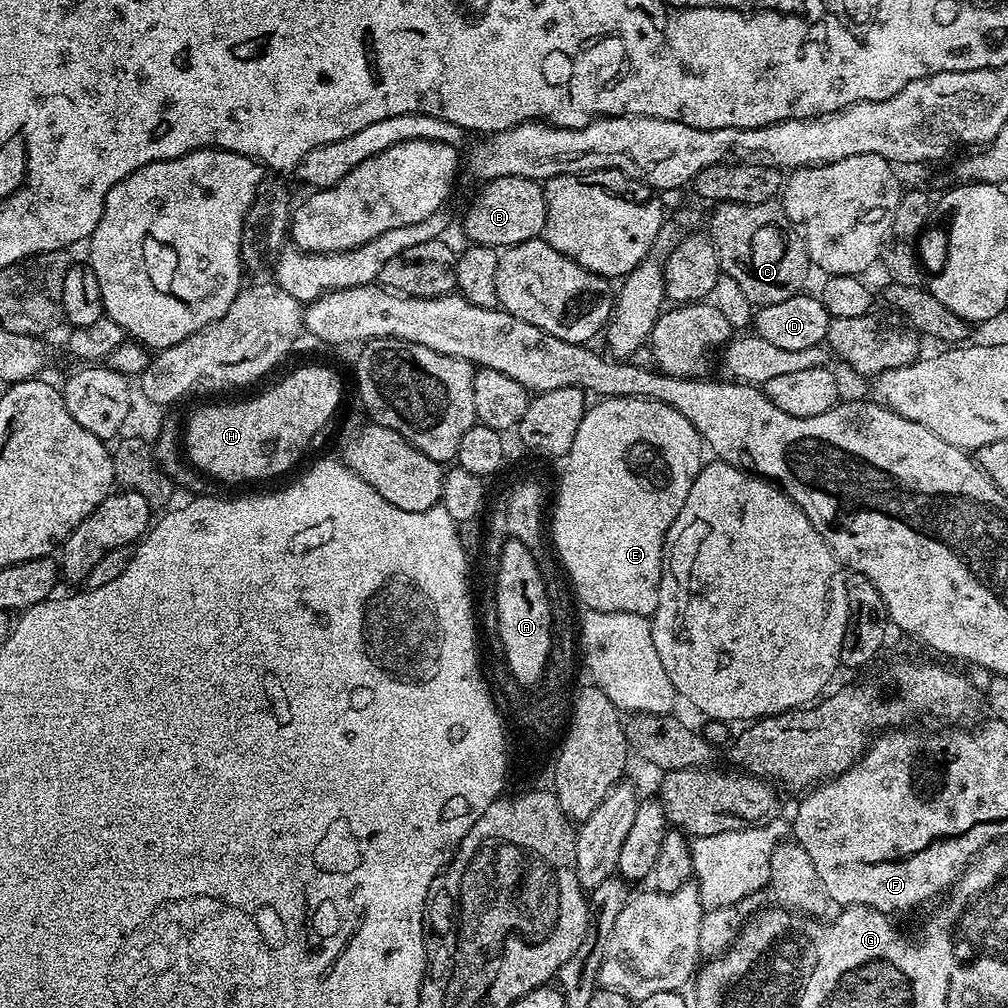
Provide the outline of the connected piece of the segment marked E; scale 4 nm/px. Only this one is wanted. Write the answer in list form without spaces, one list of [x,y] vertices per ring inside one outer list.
[[[600,398],[595,401],[597,404],[585,411],[582,422],[578,426],[578,434],[574,434],[574,446],[570,446],[568,455],[563,461],[564,473],[560,476],[560,489],[556,492],[556,505],[551,505],[550,518],[552,514],[552,540],[556,543],[556,552],[560,555],[560,560],[564,563],[564,568],[568,571],[568,576],[572,579],[572,584],[576,587],[576,592],[580,595],[580,600],[585,605],[585,609],[593,612],[629,612],[630,614],[638,614],[639,616],[651,617],[658,606],[658,594],[660,593],[660,575],[662,574],[662,566],[664,565],[664,536],[670,530],[670,526],[674,522],[674,518],[678,518],[678,510],[682,510],[682,502],[686,502],[686,494],[690,494],[690,486],[694,482],[694,478],[699,474],[702,467],[702,459],[700,460],[700,448],[702,449],[702,441],[698,430],[686,418],[682,418],[682,414],[678,414],[678,410],[674,410],[674,406],[666,406],[662,402],[654,402],[646,398]]]

